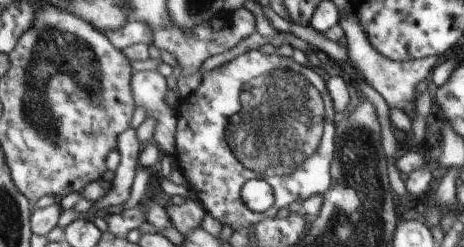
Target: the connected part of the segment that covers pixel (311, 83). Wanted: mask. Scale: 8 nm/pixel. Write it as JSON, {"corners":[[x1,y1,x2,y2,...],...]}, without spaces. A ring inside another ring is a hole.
{"corners":[[258,49,249,50,216,69,204,71,201,83,197,89,193,90,186,98,179,100,176,108,178,114,175,130,175,159,187,185,195,193,197,201,204,207,207,214,210,214,221,223,222,227,229,225,233,231,237,231,237,229,249,229,251,226,255,227,257,223,264,219,276,217,275,215,277,215,280,209,300,206,303,200,315,194,324,194,331,187,330,169,333,156,335,155,335,124,338,114,333,107,333,100,329,95,325,78,326,76,320,70,316,70,309,65,301,65,295,62,293,58,281,57,277,54,264,55],[257,177,265,179,271,185,274,192,275,203,265,212,251,211,243,203,243,199,241,199,243,185,250,179]]}

